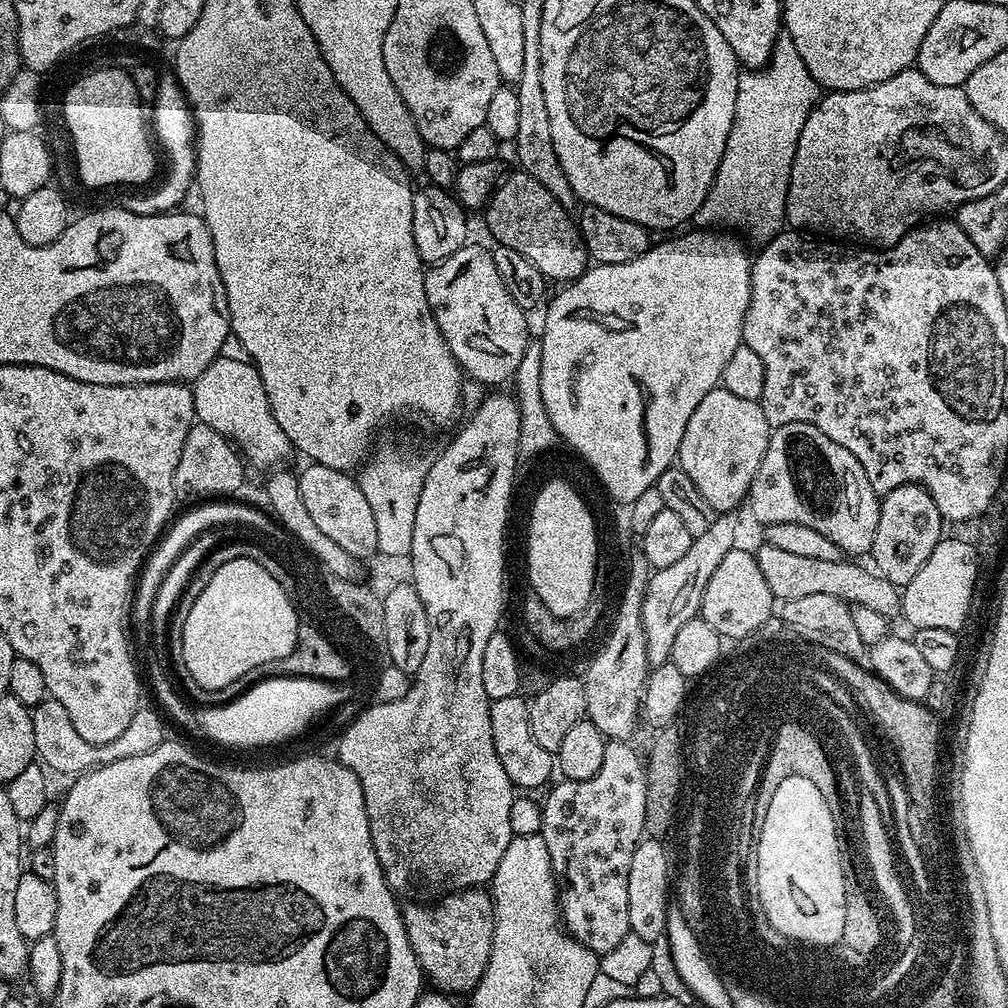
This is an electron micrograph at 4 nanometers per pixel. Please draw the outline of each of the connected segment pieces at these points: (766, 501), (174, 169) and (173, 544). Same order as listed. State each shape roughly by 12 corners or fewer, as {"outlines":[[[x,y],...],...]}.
{"outlines":[[[806,422],[779,425],[746,508],[841,553],[872,551],[866,470]],[[175,71],[160,72],[150,124],[168,173],[132,196],[139,216],[179,209],[196,179],[196,126]],[[200,502],[169,523],[134,585],[132,628],[152,634],[158,588],[203,532],[245,524],[268,532],[243,502]]]}

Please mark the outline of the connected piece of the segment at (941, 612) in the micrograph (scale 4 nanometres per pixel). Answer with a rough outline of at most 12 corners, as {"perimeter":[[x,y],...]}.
{"perimeter":[[941,538],[903,585],[905,618],[959,633],[982,564]]}

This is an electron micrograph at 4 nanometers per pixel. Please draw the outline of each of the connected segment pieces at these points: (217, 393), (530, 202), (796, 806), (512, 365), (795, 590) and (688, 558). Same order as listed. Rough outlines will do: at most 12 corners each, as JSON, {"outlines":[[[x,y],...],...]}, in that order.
{"outlines":[[[213,359],[193,383],[197,421],[253,467],[292,447],[251,361]],[[527,173],[486,205],[493,241],[545,281],[590,267],[564,208]],[[783,780],[759,821],[758,904],[771,931],[843,938],[834,814]],[[491,251],[425,271],[429,310],[480,384],[515,377],[530,343]],[[761,543],[773,597],[830,594],[889,615],[888,581],[855,559],[825,562]],[[717,515],[678,562],[647,577],[648,653],[671,653],[722,558],[736,518]]]}

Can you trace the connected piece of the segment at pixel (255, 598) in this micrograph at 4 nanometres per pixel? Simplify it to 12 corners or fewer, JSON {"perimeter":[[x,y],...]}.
{"perimeter":[[250,558],[198,594],[182,658],[220,692],[294,650],[299,618]]}

